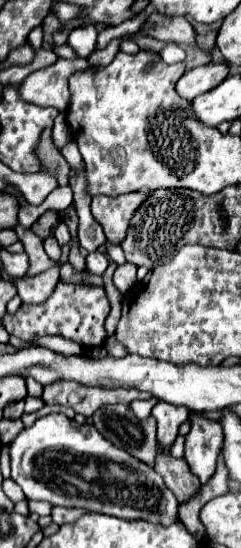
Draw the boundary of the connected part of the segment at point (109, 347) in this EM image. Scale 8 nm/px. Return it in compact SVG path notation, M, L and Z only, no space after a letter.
M113 336L107 338L107 342L105 342L105 350L107 350L111 356L115 356L115 358L125 358L125 356L129 354L127 348L121 346L121 344L117 344L117 340L115 340Z

